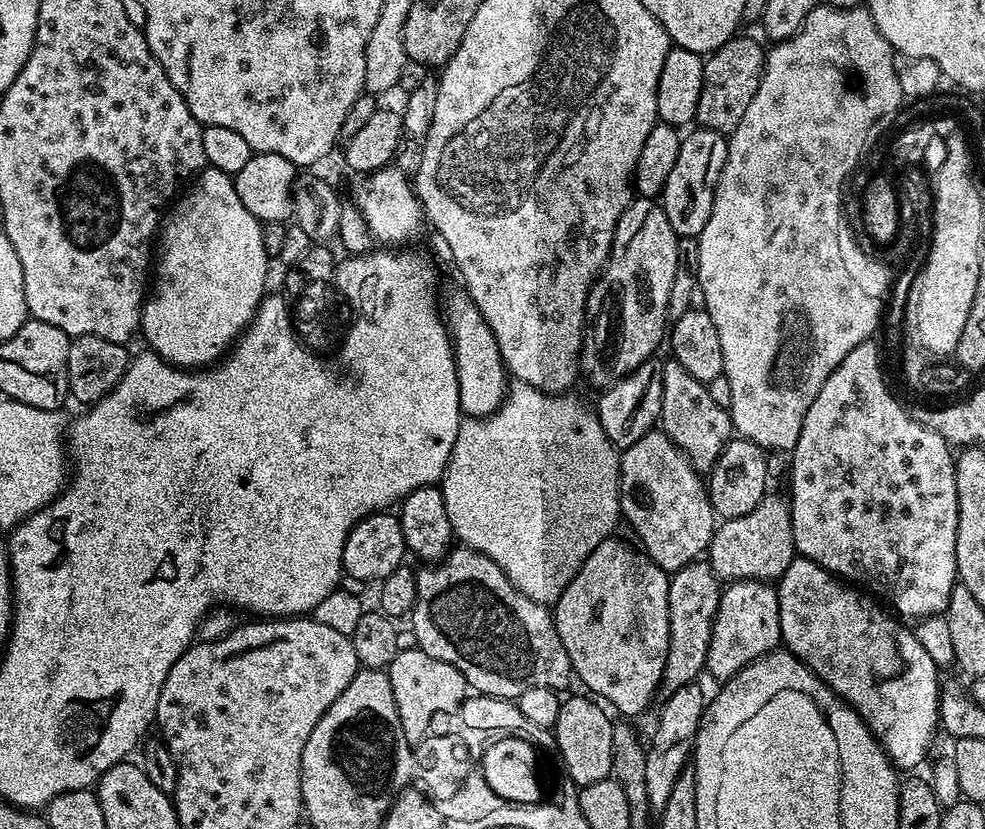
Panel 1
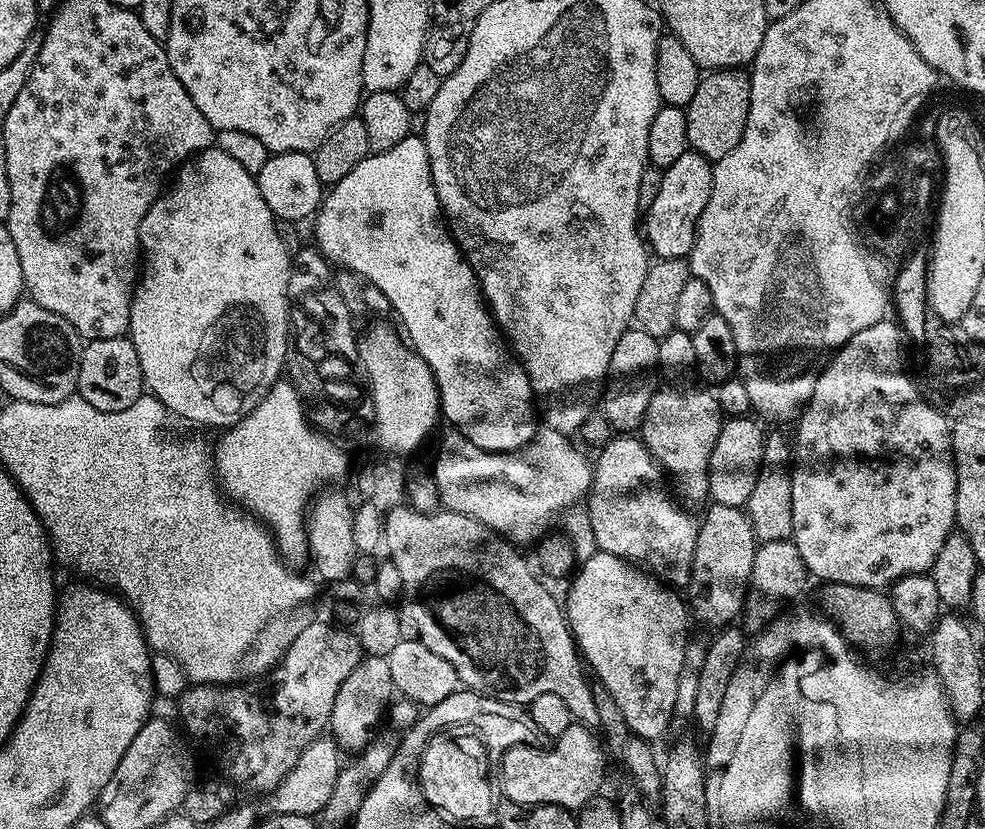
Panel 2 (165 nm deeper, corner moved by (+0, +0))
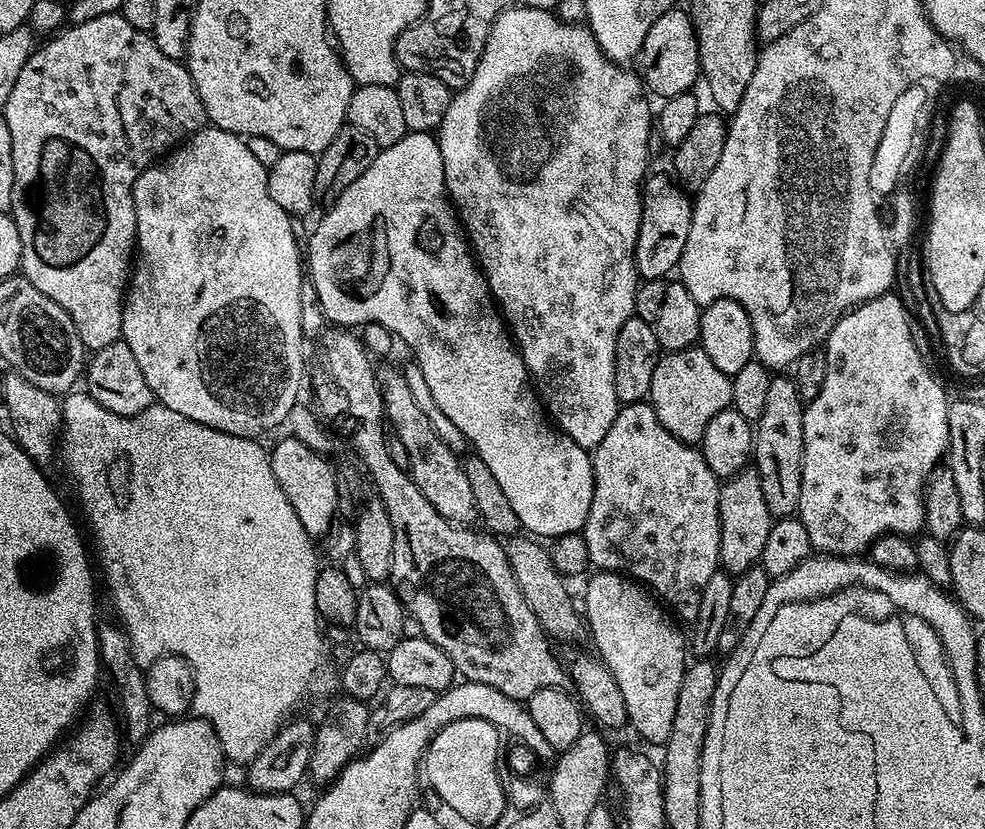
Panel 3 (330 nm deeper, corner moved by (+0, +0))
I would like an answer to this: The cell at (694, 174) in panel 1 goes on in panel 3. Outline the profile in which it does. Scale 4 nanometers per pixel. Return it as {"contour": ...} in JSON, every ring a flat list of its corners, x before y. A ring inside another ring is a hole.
{"contour":[[649,175,645,179,640,194,640,229,636,243,636,274,641,281,664,280,667,277,667,272,671,268,673,271,679,265,682,250,686,246,686,237,690,234,693,201,690,199,689,193,671,175,669,176]]}

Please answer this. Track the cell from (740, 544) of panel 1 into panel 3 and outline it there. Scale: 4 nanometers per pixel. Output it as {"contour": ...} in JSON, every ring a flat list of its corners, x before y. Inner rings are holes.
{"contour":[[788,374,773,375,766,410,762,410,762,418,754,422,754,467,760,475,762,494,773,518,797,515,798,498,802,494,805,407,805,401,800,401,800,392]]}

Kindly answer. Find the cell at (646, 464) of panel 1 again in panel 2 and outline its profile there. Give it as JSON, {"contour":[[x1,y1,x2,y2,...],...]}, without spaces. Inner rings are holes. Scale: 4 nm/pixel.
{"contour":[[676,386,668,387,672,388,661,387,650,398,650,406,646,406,646,414,639,426,638,435,652,457,670,477,674,488,676,483,675,491,680,491,689,505,703,505,709,499,708,467,714,442,718,442,722,413,715,391,707,387,688,388,685,392,679,392]]}

